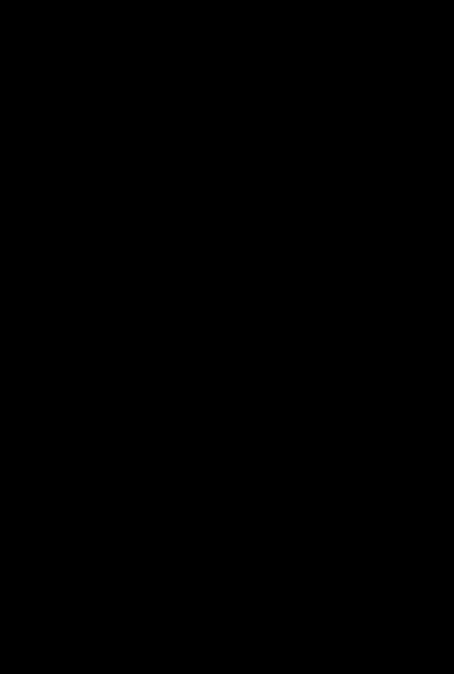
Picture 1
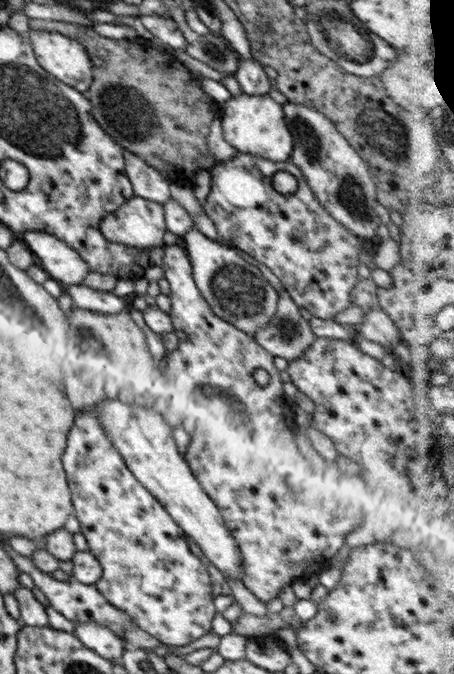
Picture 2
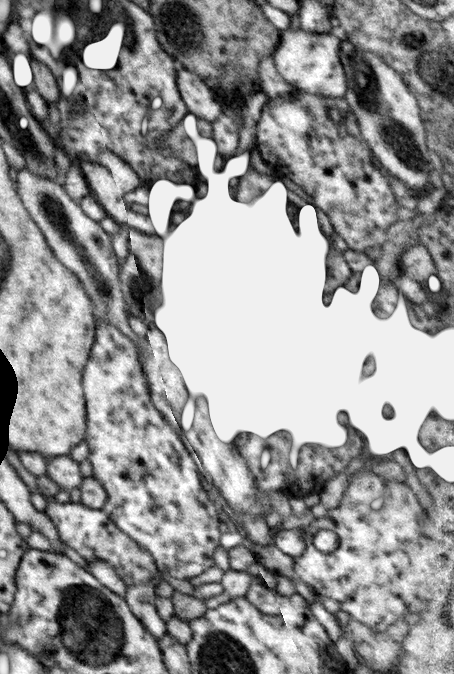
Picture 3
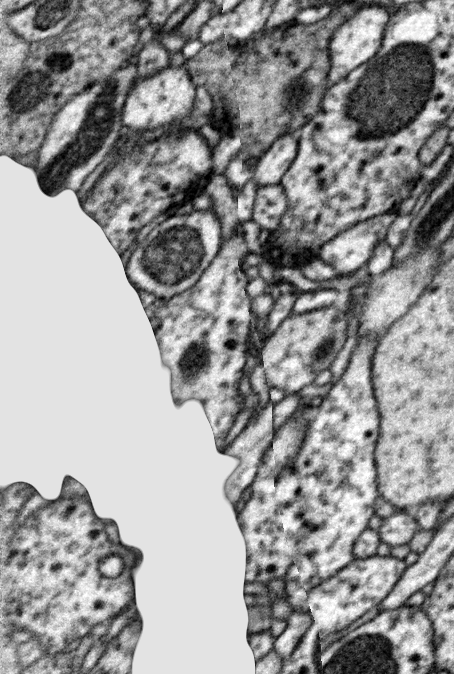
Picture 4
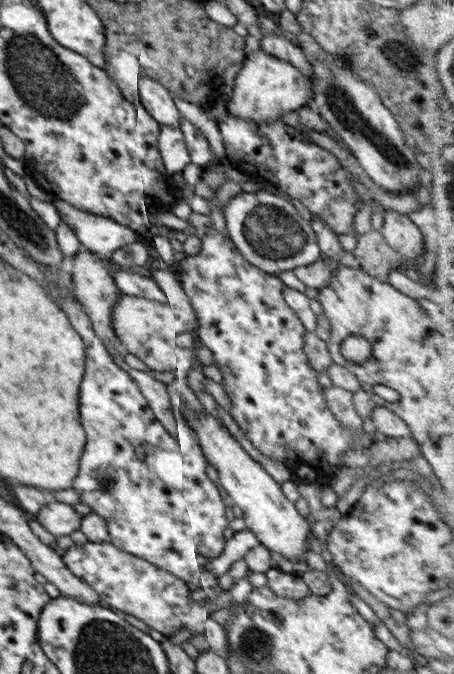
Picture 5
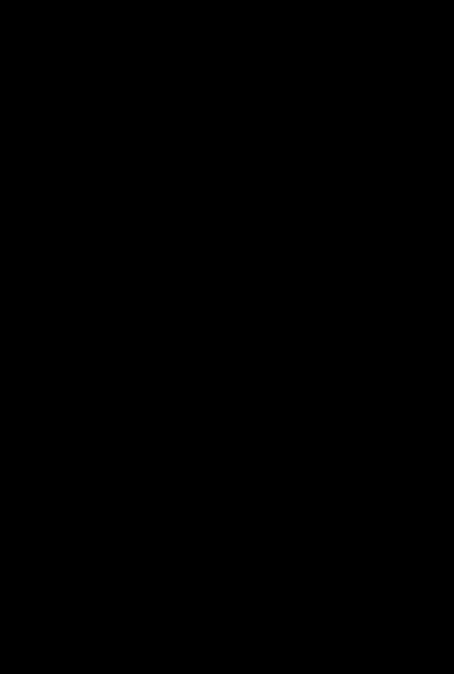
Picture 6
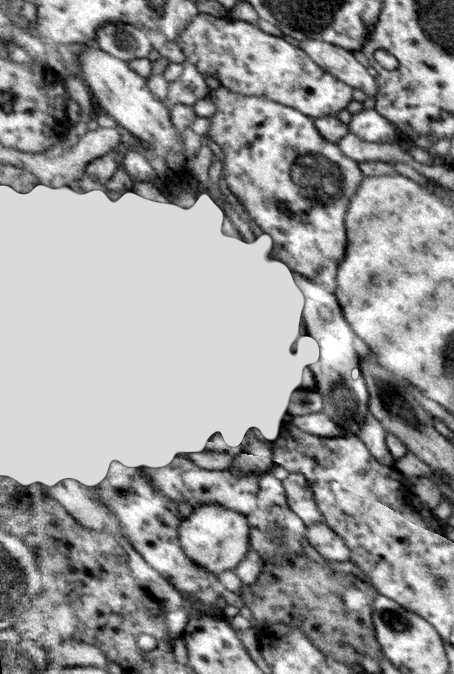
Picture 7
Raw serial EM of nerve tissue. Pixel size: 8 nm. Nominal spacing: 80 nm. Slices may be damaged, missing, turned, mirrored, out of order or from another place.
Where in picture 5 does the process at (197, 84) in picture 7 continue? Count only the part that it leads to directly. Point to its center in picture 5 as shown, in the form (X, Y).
(242, 542)

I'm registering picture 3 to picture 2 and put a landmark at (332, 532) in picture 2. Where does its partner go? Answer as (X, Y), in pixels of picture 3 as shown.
(332, 456)

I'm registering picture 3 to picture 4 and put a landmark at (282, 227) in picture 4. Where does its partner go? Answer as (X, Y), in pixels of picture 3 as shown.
(185, 156)

